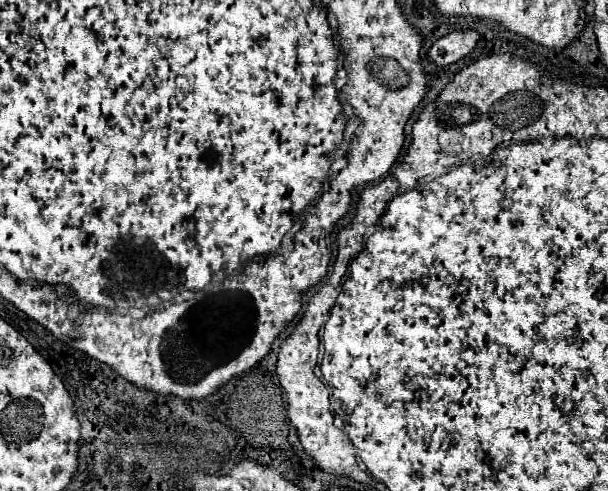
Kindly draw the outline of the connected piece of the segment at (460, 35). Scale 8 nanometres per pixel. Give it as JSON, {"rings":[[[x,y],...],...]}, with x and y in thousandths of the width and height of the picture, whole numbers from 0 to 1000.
{"rings":[[[752,61],[752,65],[742,65],[742,69],[722,77],[719,86],[712,86],[702,114],[715,134],[738,134],[738,130],[758,122],[762,114],[768,114],[781,98],[785,81],[788,81],[785,65]]]}

